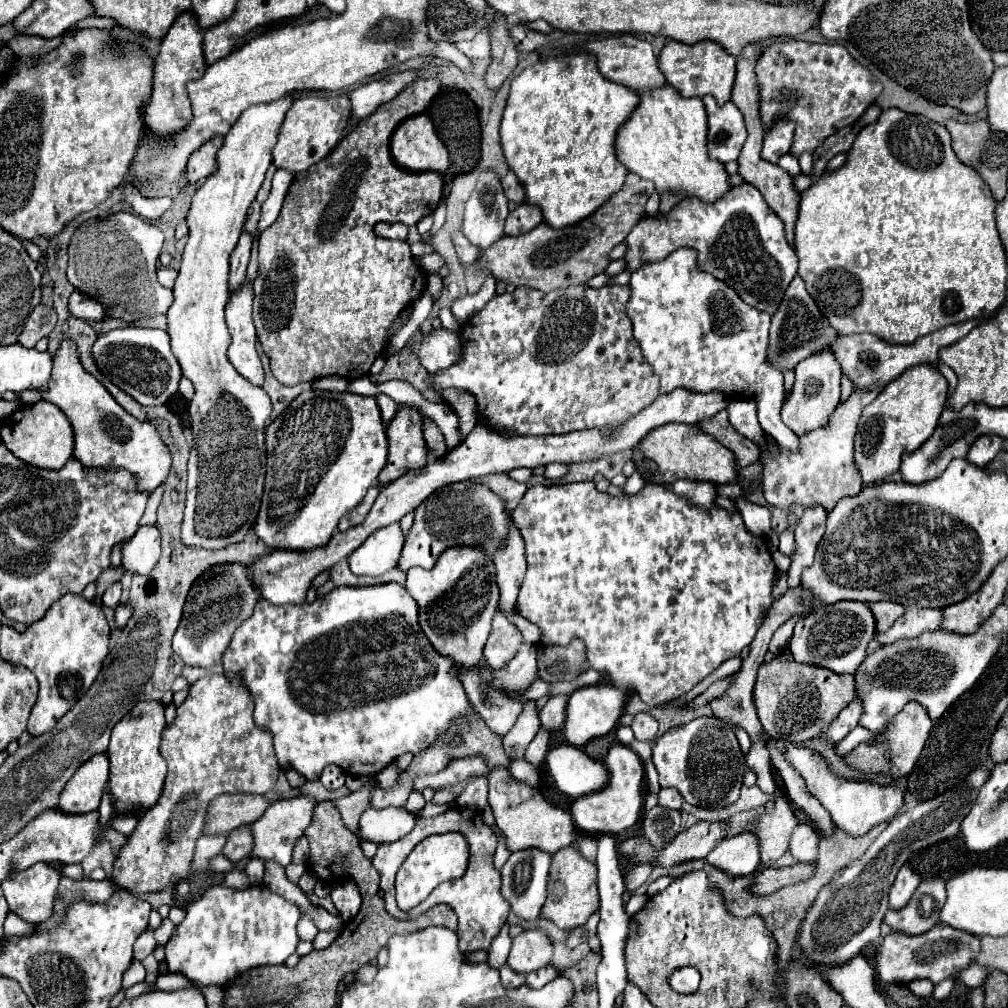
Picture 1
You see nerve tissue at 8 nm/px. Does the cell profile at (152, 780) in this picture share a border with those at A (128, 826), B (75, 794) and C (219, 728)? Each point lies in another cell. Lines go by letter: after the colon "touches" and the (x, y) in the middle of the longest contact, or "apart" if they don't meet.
A: touches (123, 816)
B: touches (108, 770)
C: touches (165, 774)

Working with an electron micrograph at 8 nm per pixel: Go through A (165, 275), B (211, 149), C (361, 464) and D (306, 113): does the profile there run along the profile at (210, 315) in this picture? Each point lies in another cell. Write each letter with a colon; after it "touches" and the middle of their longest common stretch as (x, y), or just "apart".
A: touches (175, 279)
B: touches (216, 159)
C: touches (264, 475)
D: touches (279, 130)

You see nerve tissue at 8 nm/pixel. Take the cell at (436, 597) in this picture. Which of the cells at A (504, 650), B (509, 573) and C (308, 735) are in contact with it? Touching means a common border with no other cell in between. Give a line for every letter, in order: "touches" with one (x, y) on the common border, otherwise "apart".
A: touches (488, 635)
B: touches (496, 584)
C: touches (425, 634)

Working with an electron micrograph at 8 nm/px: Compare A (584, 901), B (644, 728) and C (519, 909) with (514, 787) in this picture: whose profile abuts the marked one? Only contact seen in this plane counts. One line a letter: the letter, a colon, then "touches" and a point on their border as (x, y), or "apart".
A: touches (561, 848)
B: apart
C: touches (532, 847)

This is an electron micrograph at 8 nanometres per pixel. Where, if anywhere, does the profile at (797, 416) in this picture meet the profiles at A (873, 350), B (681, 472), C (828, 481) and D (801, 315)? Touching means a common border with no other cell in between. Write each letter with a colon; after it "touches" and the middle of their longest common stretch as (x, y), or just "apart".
A: touches (837, 359)
B: apart
C: touches (826, 421)
D: touches (810, 355)

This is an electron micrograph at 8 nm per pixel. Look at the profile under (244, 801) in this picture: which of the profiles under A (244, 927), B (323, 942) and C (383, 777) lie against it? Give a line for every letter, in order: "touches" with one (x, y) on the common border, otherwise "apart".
A: apart
B: apart
C: apart

